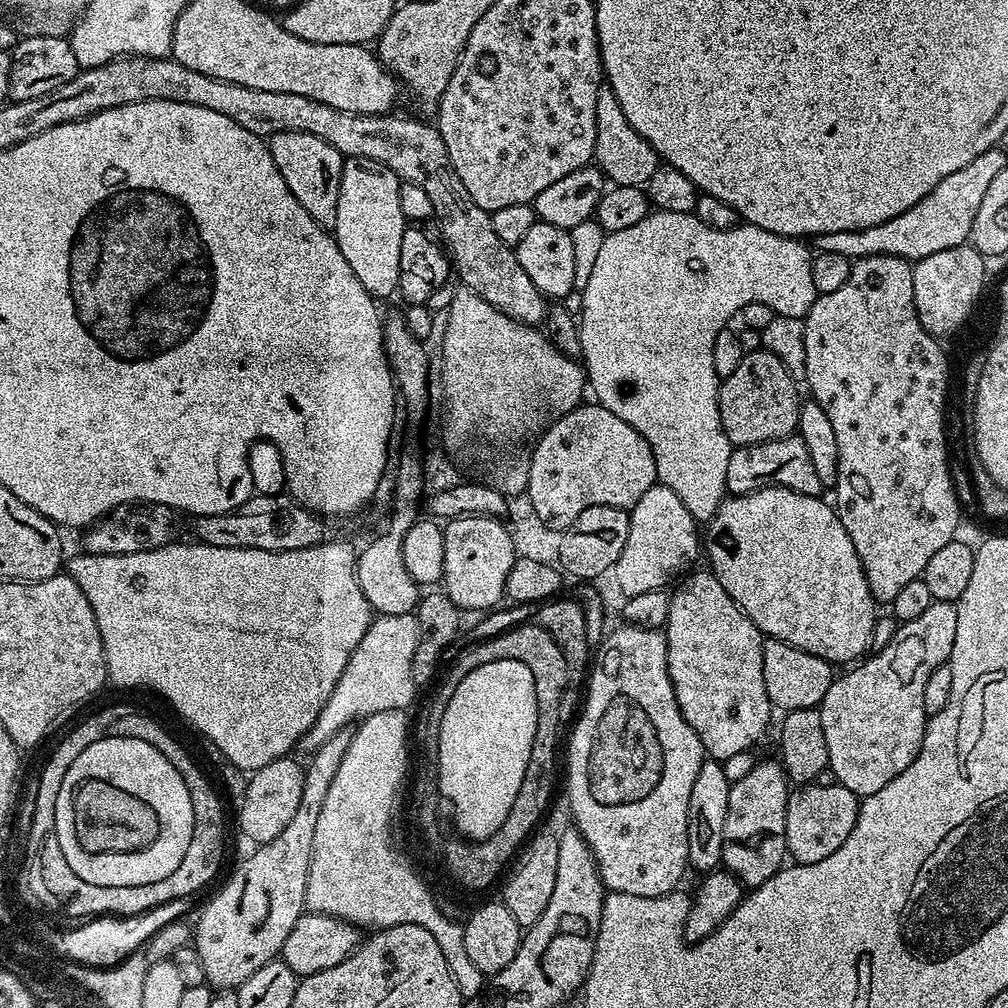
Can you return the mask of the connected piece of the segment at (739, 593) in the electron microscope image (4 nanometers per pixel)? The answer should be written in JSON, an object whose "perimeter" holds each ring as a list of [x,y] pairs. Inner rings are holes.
{"perimeter":[[[779,486],[729,495],[721,500],[716,513],[707,521],[705,528],[708,529],[705,532],[703,529],[702,552],[712,563],[712,575],[722,582],[730,598],[734,598],[765,637],[785,640],[795,648],[804,648],[829,664],[839,666],[847,660],[859,661],[869,651],[878,604],[872,599],[858,550],[854,542],[850,542],[846,526],[842,526],[836,516],[835,507],[822,501],[820,496],[807,496]]]}

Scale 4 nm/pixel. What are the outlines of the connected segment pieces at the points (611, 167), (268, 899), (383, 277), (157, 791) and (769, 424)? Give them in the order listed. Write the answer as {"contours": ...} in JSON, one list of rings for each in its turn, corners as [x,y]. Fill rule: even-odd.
{"contours":[[[[601,86],[598,90],[598,102],[596,103],[596,150],[595,163],[601,172],[613,185],[634,186],[639,188],[647,185],[654,170],[660,167],[662,161],[656,155],[656,151],[626,122],[626,114],[622,114],[622,106],[614,94],[614,90],[607,86]]],[[[343,730],[311,753],[312,761],[304,768],[302,798],[298,802],[298,810],[294,810],[294,818],[286,822],[282,834],[278,834],[268,844],[259,845],[253,856],[246,857],[237,866],[236,873],[209,898],[208,905],[200,912],[200,917],[194,920],[194,947],[204,971],[204,979],[213,989],[235,990],[250,978],[250,974],[254,974],[254,970],[277,959],[286,934],[290,934],[294,922],[298,922],[298,918],[305,911],[304,895],[314,846],[314,826],[318,826],[318,814],[322,814],[326,790],[330,790],[330,782],[334,782],[334,774],[338,774],[338,766],[346,754],[349,739],[349,733]]],[[[350,156],[344,161],[340,172],[340,193],[338,194],[338,214],[334,235],[338,250],[342,250],[350,270],[358,274],[358,282],[374,298],[388,296],[397,291],[402,254],[402,234],[406,221],[402,206],[398,206],[400,177],[382,162],[374,162],[365,156]]],[[[105,734],[74,759],[58,790],[54,833],[74,873],[94,886],[146,886],[174,873],[194,834],[188,780],[166,757],[138,738]]],[[[745,351],[734,374],[720,381],[720,417],[728,441],[734,446],[777,440],[797,431],[796,423],[802,403],[801,397],[796,397],[797,381],[774,353],[759,351]]]]}

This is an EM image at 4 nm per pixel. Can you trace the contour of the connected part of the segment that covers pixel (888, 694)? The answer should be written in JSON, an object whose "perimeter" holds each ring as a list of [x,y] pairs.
{"perimeter":[[[933,600],[932,605],[923,608],[913,620],[903,621],[888,643],[876,652],[877,656],[869,655],[853,667],[857,667],[853,672],[845,676],[837,675],[833,679],[830,690],[826,690],[818,705],[818,711],[822,718],[822,734],[826,734],[828,766],[834,770],[836,783],[845,784],[857,797],[863,798],[882,790],[886,782],[898,778],[898,774],[914,762],[920,753],[926,727],[926,678],[930,678],[932,671],[951,657],[957,630],[955,603],[951,600]]]}

